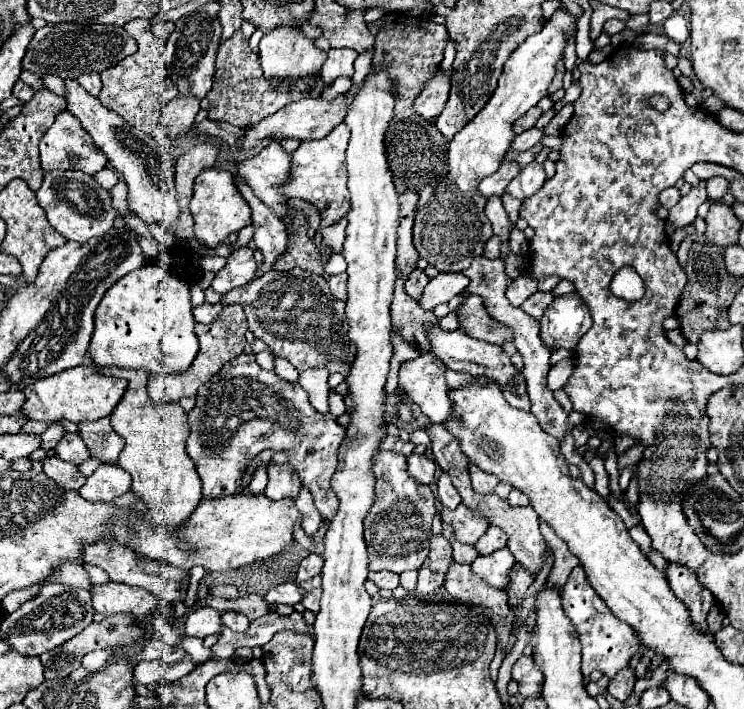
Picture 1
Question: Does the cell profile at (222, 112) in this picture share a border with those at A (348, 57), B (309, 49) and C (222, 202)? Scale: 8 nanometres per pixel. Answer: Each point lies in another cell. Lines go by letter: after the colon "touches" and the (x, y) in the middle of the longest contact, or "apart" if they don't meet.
A: touches (323, 79)
B: touches (280, 78)
C: apart

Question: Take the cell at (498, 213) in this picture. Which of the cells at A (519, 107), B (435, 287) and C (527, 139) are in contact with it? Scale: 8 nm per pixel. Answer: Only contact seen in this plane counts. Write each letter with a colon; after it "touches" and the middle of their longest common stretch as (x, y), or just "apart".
A: touches (487, 217)
B: apart
C: apart

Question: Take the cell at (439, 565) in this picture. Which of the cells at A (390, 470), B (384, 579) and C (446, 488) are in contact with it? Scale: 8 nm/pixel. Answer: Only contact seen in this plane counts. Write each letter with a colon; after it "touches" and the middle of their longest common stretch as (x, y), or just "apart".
A: touches (429, 546)
B: apart
C: apart

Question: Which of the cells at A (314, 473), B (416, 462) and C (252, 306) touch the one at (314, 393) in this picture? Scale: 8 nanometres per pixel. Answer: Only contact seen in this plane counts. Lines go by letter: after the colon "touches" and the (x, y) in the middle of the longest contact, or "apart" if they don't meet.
A: touches (310, 400)
B: apart
C: touches (316, 367)

